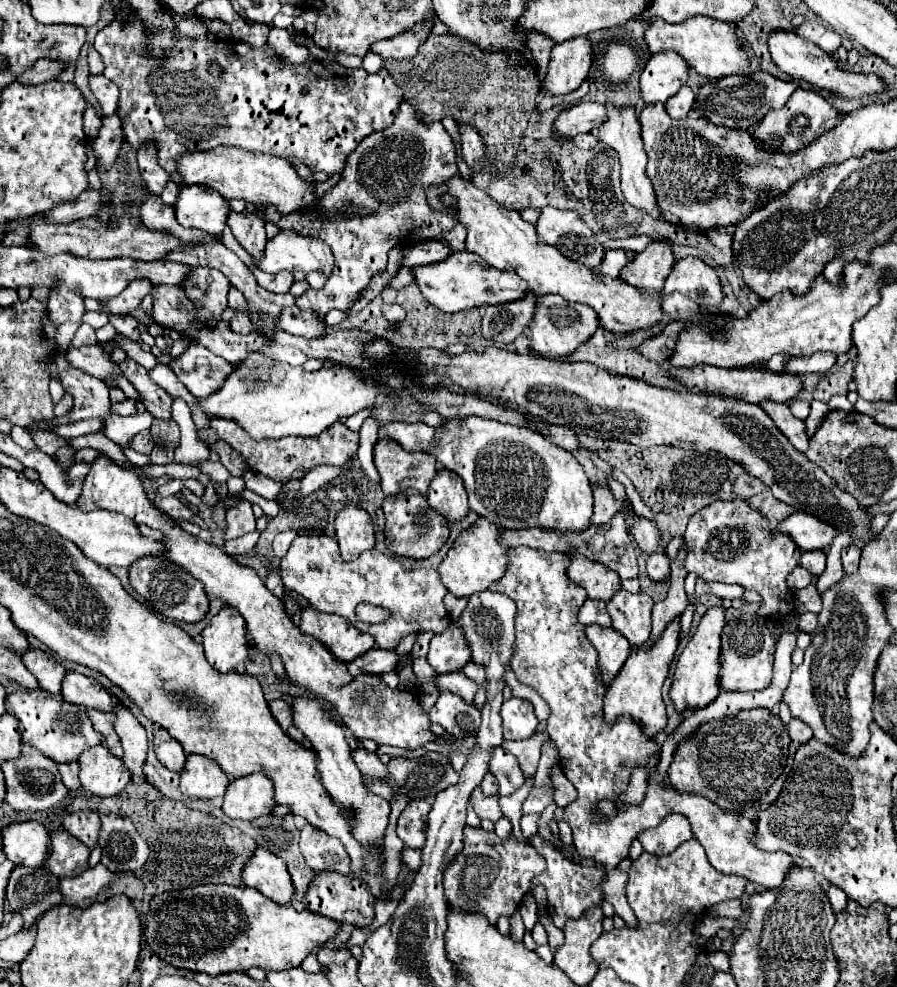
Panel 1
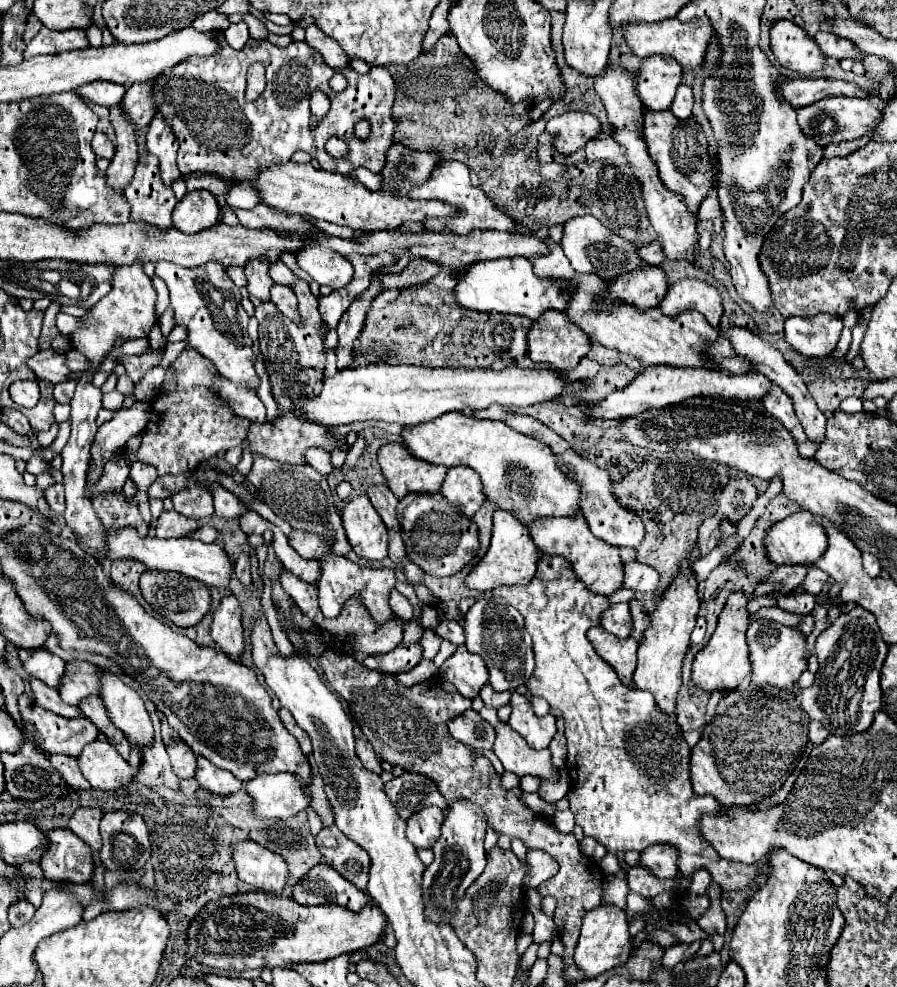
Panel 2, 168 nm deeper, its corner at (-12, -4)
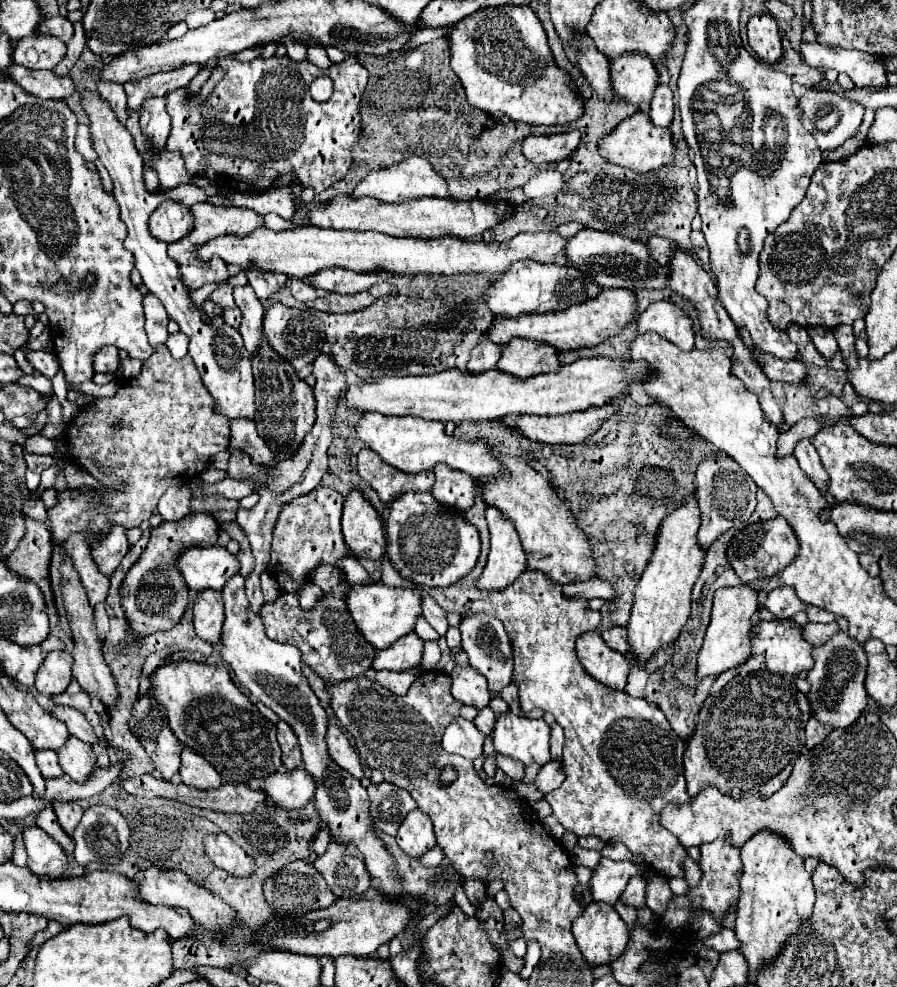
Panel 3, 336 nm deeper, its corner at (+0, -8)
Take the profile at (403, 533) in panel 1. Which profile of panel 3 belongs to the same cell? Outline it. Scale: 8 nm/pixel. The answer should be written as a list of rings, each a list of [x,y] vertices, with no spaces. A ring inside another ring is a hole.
[[[404,493],[386,505],[382,515],[388,539],[386,555],[404,579],[424,587],[448,587],[474,569],[480,557],[478,529],[456,509],[440,505],[432,493]]]

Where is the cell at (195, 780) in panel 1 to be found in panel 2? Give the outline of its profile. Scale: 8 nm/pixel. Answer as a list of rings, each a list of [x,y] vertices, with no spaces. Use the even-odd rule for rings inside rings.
[[[198,757],[196,767],[196,781],[202,789],[216,793],[216,795],[232,795],[242,789],[242,783],[236,781],[236,777],[224,769],[216,769],[208,759]]]

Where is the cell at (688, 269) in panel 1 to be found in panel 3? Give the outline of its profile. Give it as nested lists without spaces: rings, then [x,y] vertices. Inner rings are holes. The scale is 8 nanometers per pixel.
[[[670,301],[652,303],[638,317],[638,333],[650,331],[672,341],[682,351],[690,351],[694,347],[694,329],[690,317]]]

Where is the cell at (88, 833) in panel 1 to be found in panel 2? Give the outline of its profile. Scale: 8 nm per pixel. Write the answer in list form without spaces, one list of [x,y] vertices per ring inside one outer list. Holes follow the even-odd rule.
[[[80,807],[72,815],[72,819],[68,823],[68,829],[74,831],[80,839],[84,839],[94,853],[98,853],[100,845],[102,845],[102,837],[100,837],[100,829],[98,829],[100,819],[102,819],[102,811],[100,809]]]

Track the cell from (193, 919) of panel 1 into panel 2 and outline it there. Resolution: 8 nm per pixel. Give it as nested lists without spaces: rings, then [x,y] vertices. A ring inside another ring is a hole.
[[[264,891],[254,893],[234,893],[224,895],[216,901],[208,901],[196,917],[190,921],[186,931],[186,957],[192,963],[210,967],[210,969],[288,969],[292,961],[328,961],[338,955],[348,955],[352,951],[364,951],[384,937],[386,917],[374,903],[368,903],[360,913],[340,909],[338,905],[320,905],[304,907],[286,897],[272,897]]]

